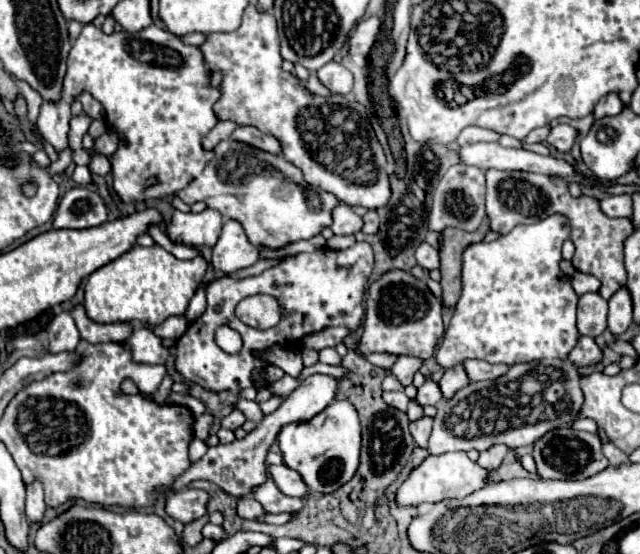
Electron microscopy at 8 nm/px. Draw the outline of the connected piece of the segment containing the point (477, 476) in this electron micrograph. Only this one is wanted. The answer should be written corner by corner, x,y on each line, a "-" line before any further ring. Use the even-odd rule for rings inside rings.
448,452
440,456
428,456
412,474
408,480
398,488
396,500
402,506
410,504
424,504
424,502
440,502
444,498
460,498
466,494
472,494
474,490
484,486
484,480
488,478
488,470
480,468
476,462
472,462
464,452

